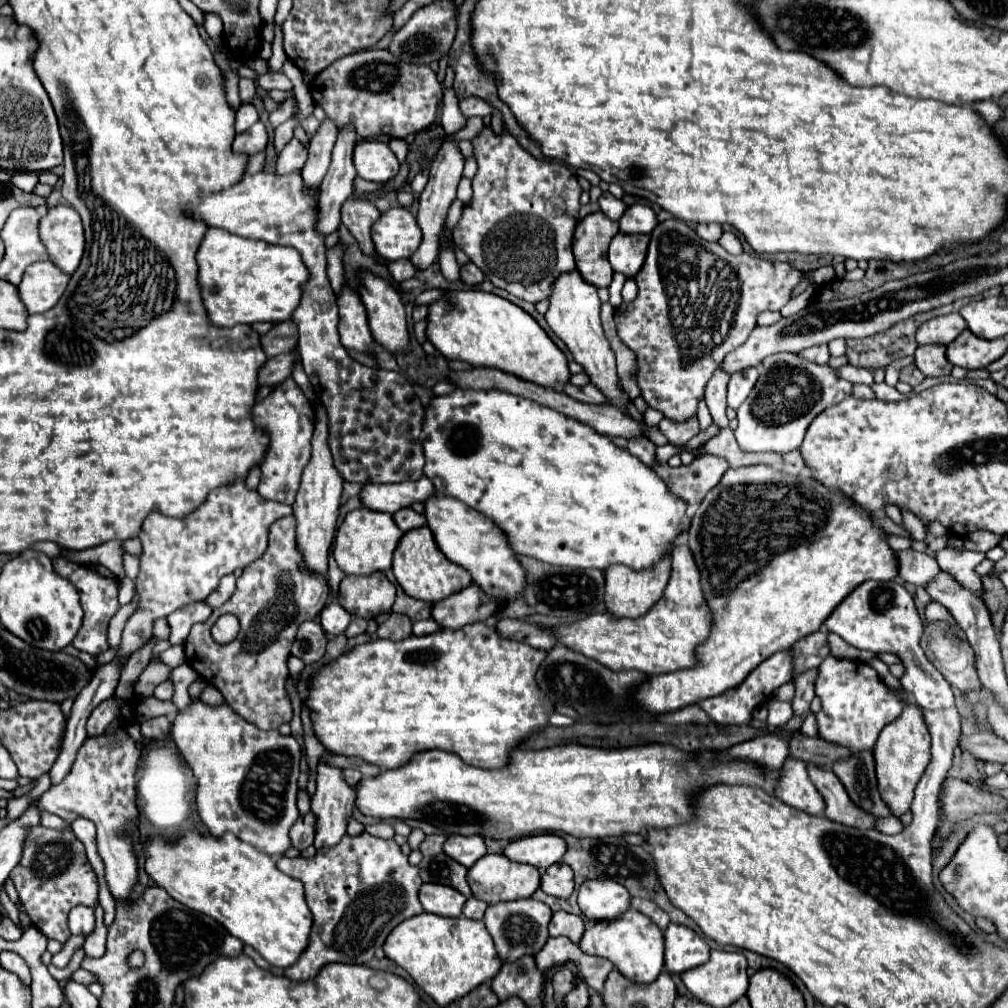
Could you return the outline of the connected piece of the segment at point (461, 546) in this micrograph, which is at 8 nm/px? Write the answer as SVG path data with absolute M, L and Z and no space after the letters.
M433 494L433 496L429 496L429 500L425 500L425 518L427 518L427 526L431 528L441 552L451 562L465 566L465 570L469 570L473 582L477 582L485 590L485 594L499 598L501 606L503 606L503 604L507 604L509 598L513 598L521 592L521 586L525 586L523 570L521 570L521 566L517 566L515 552L509 548L505 534L501 534L501 530L497 526L493 526L491 520L487 520L483 514L471 510L461 500L455 500L451 496L443 496L443 494Z

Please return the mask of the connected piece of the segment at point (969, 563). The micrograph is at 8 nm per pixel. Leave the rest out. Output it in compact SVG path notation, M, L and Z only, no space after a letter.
M943 548L937 552L937 564L943 570L949 570L957 582L963 586L971 586L971 590L981 590L981 578L975 574L975 566L985 560L985 554L979 552L969 552L969 550L953 550L953 548Z

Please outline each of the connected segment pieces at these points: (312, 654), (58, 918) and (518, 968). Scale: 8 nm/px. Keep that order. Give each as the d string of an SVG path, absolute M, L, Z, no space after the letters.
M307 620L299 626L297 638L293 642L291 654L301 658L305 664L315 664L317 660L323 658L327 648L327 634L321 628L319 622L315 620Z
M43 826L29 832L25 842L23 858L13 868L11 878L19 892L19 900L27 908L27 914L35 928L39 928L47 938L65 944L71 936L67 926L67 914L73 906L97 906L97 876L85 856L83 844L75 838L71 830L57 832Z
M525 956L517 962L503 964L499 974L491 980L491 990L501 1002L519 996L527 1006L537 1006L541 1004L543 974L537 970L535 960Z

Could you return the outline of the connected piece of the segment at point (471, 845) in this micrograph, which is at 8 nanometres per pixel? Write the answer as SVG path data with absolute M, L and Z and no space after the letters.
M449 836L445 846L445 854L451 856L453 860L461 862L463 866L471 868L479 858L485 856L485 844L481 836Z

